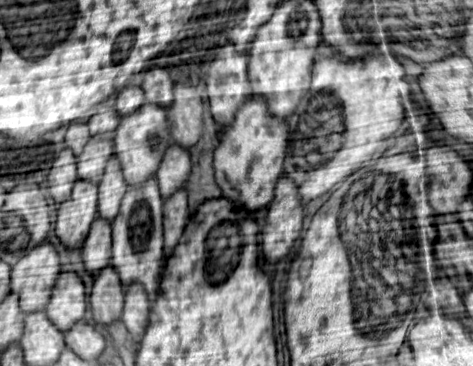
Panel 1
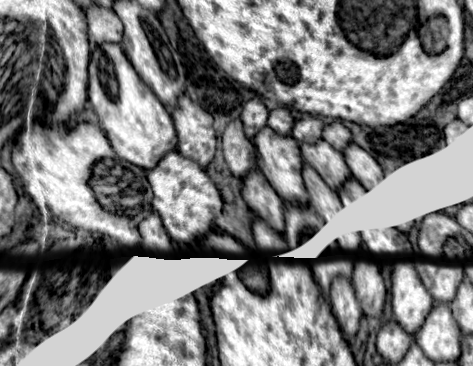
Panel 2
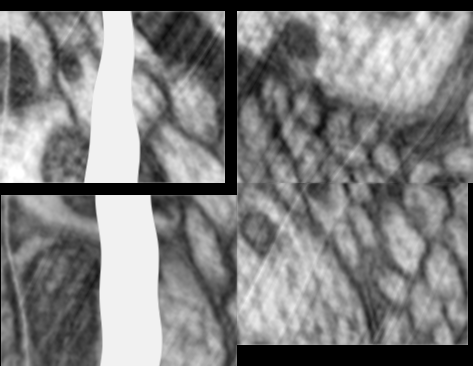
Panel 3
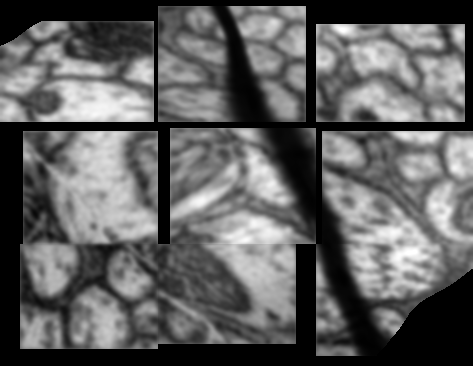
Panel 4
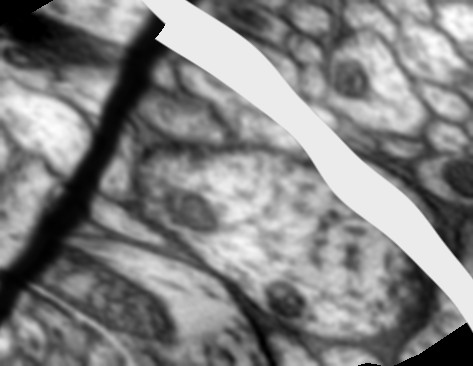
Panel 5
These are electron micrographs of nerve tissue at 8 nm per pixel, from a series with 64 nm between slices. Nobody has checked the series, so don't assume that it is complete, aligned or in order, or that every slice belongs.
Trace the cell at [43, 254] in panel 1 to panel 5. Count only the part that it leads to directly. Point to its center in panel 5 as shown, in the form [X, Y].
[354, 16]

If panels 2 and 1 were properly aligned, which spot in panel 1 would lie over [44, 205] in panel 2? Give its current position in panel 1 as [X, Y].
[408, 108]

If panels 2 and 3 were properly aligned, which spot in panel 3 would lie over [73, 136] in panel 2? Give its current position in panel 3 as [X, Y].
[46, 119]

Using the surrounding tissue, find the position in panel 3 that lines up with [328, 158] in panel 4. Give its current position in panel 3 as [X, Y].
[337, 237]

